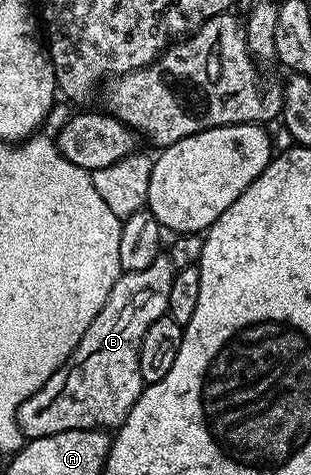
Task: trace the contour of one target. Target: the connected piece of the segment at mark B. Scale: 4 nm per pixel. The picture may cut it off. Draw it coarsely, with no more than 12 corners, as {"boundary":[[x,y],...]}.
{"boundary":[[169,257],[116,280],[70,359],[20,404],[28,440],[121,426]]}

